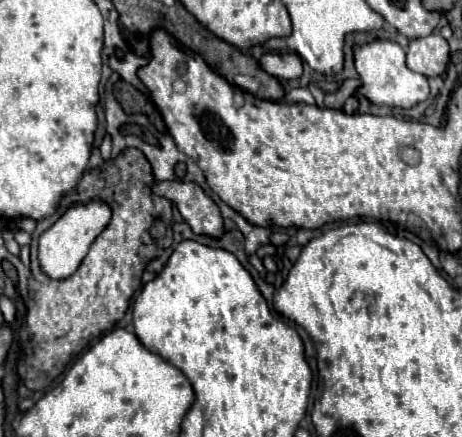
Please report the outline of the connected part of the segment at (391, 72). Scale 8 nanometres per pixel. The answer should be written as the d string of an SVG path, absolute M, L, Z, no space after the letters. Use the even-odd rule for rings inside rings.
M375 39L365 45L355 45L353 55L355 55L355 69L361 77L361 87L357 89L357 93L367 97L371 103L411 109L413 105L429 97L427 77L407 69L406 53L399 43L389 41L389 39Z

